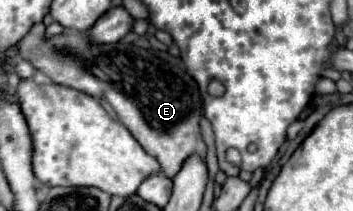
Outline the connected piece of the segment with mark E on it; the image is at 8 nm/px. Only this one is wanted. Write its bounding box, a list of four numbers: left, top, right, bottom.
[17,24,207,178]

